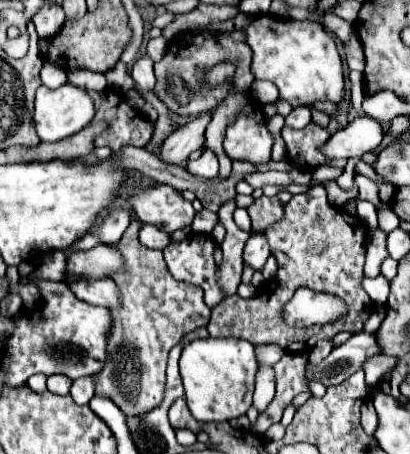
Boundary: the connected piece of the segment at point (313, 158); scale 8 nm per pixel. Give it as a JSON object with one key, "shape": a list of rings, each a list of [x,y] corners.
{"shape":[[[311,121],[307,127],[303,127],[299,131],[295,131],[291,127],[283,127],[281,135],[285,139],[287,161],[291,165],[315,169],[319,165],[329,163],[329,159],[325,159],[325,155],[321,153],[323,143],[327,143],[327,139],[331,137],[325,127]]]}

